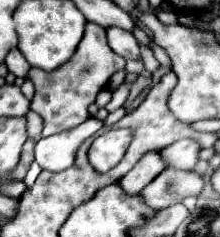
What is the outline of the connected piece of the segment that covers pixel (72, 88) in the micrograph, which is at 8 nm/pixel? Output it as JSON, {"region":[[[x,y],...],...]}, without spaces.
{"region":[[[85,27],[85,35],[75,51],[75,55],[61,67],[53,71],[43,71],[37,67],[29,69],[29,79],[35,85],[35,97],[31,101],[31,109],[43,119],[43,137],[63,131],[65,127],[75,127],[81,119],[87,119],[87,107],[95,101],[97,93],[109,83],[111,75],[125,67],[125,59],[115,55],[107,45],[103,27]]]}

